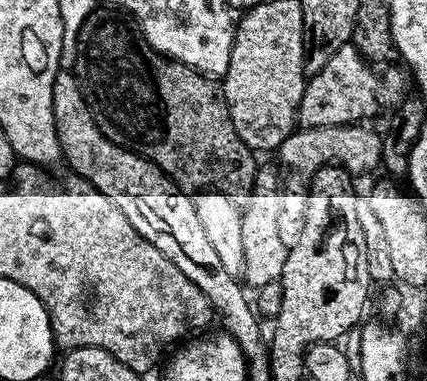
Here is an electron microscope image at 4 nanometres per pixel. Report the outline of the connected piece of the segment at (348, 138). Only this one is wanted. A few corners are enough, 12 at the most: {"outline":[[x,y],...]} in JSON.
{"outline":[[364,125],[297,128],[275,154],[304,191],[324,166],[373,170],[383,140]]}

